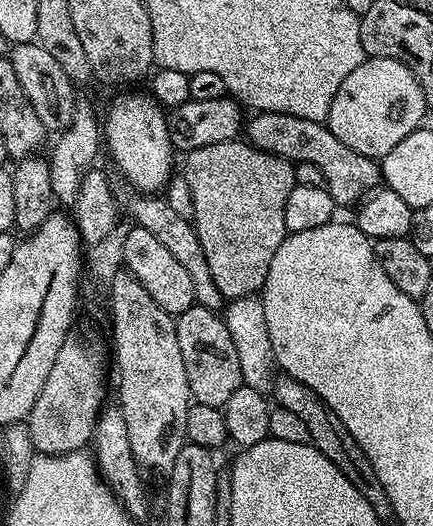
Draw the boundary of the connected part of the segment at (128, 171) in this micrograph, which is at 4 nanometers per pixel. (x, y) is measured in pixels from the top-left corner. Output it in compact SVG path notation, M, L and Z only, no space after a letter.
M149 95L122 96L112 106L104 136L112 158L125 178L139 193L159 193L170 180L174 149L170 142L165 111L155 106Z

